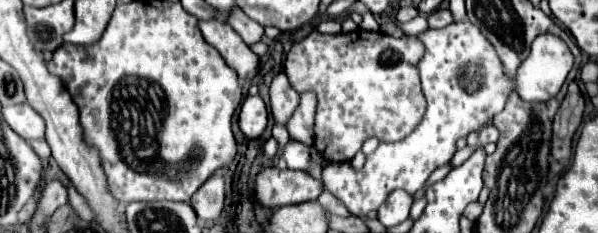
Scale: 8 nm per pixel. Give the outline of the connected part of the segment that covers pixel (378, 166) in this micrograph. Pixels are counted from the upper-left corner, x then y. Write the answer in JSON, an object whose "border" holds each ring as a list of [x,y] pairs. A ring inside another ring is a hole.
{"border":[[[463,20],[459,24],[453,22],[441,30],[429,28],[423,34],[419,34],[417,38],[425,46],[425,54],[423,54],[421,62],[417,64],[417,68],[421,74],[423,94],[427,98],[427,110],[425,110],[425,116],[419,122],[419,126],[399,142],[391,142],[391,144],[381,142],[377,146],[377,150],[367,156],[361,170],[355,170],[351,166],[351,162],[333,162],[327,168],[323,168],[325,188],[335,198],[339,198],[347,206],[347,210],[355,216],[367,216],[371,210],[377,210],[387,200],[387,196],[397,188],[409,192],[411,196],[415,196],[419,190],[423,190],[429,176],[433,174],[433,170],[451,162],[451,158],[457,152],[457,140],[467,136],[469,132],[477,130],[481,124],[489,124],[491,118],[503,110],[507,94],[511,92],[511,80],[505,76],[495,48],[487,42],[487,38],[469,20]],[[469,66],[475,68],[475,74],[467,78]]]}

